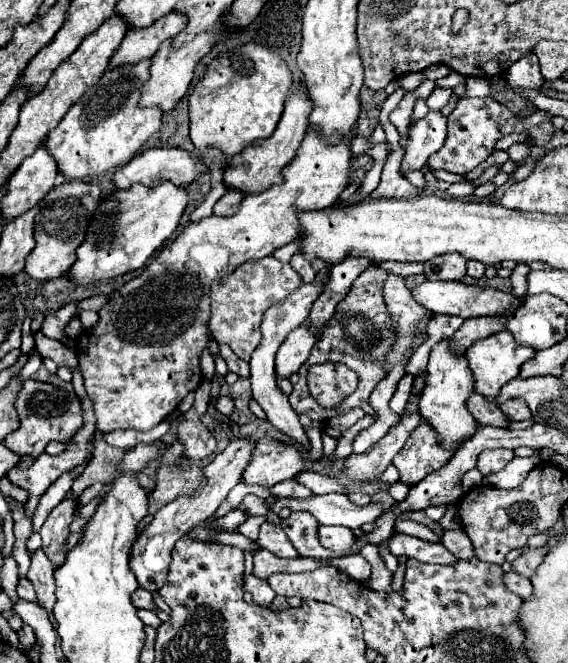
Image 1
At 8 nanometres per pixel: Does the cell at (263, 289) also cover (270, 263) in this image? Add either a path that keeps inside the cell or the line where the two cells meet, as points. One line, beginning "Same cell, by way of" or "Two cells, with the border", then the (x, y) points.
Same cell, by way of (269, 277)

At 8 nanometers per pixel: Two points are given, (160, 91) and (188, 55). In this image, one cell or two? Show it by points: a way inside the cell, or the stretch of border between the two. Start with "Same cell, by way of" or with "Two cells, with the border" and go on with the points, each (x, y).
Same cell, by way of (177, 75)

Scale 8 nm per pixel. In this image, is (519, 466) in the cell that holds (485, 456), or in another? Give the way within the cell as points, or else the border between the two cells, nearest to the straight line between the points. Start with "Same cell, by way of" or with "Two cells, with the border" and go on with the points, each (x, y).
Two cells, with the border (485, 478), (488, 478), (490, 475), (492, 475), (492, 473), (498, 473), (498, 471), (504, 469), (504, 467), (506, 467), (506, 465), (515, 457)

